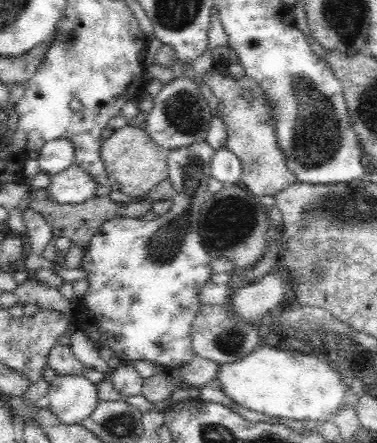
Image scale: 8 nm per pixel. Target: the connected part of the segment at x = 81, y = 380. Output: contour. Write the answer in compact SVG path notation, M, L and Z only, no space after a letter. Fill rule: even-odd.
M84 375L57 376L49 383L48 408L52 414L64 424L79 424L90 416L98 402L96 383L86 379Z

